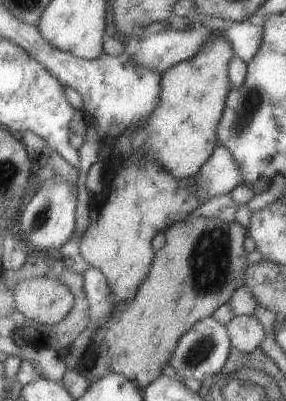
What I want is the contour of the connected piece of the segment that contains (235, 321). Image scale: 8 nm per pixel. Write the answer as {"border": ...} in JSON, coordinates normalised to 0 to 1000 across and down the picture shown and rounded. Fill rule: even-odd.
{"border":[[[874,786],[822,788],[794,810],[808,865],[846,880],[878,883],[934,840],[913,803]]]}

